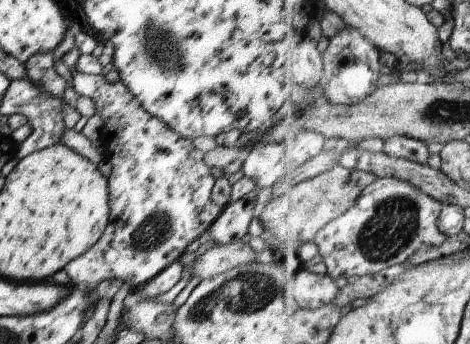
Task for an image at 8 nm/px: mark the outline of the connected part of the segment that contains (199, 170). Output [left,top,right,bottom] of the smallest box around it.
[62,51,221,290]

